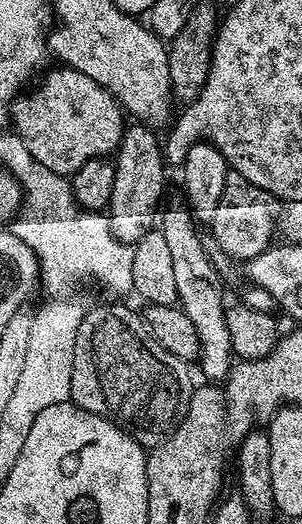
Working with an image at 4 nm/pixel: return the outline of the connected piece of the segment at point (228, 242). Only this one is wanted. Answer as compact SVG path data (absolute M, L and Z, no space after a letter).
M232 171L224 183L220 204L216 207L216 215L212 215L208 222L208 229L214 232L215 241L228 256L245 263L270 248L276 237L279 212L279 198L256 187L256 183L248 183L244 175Z

